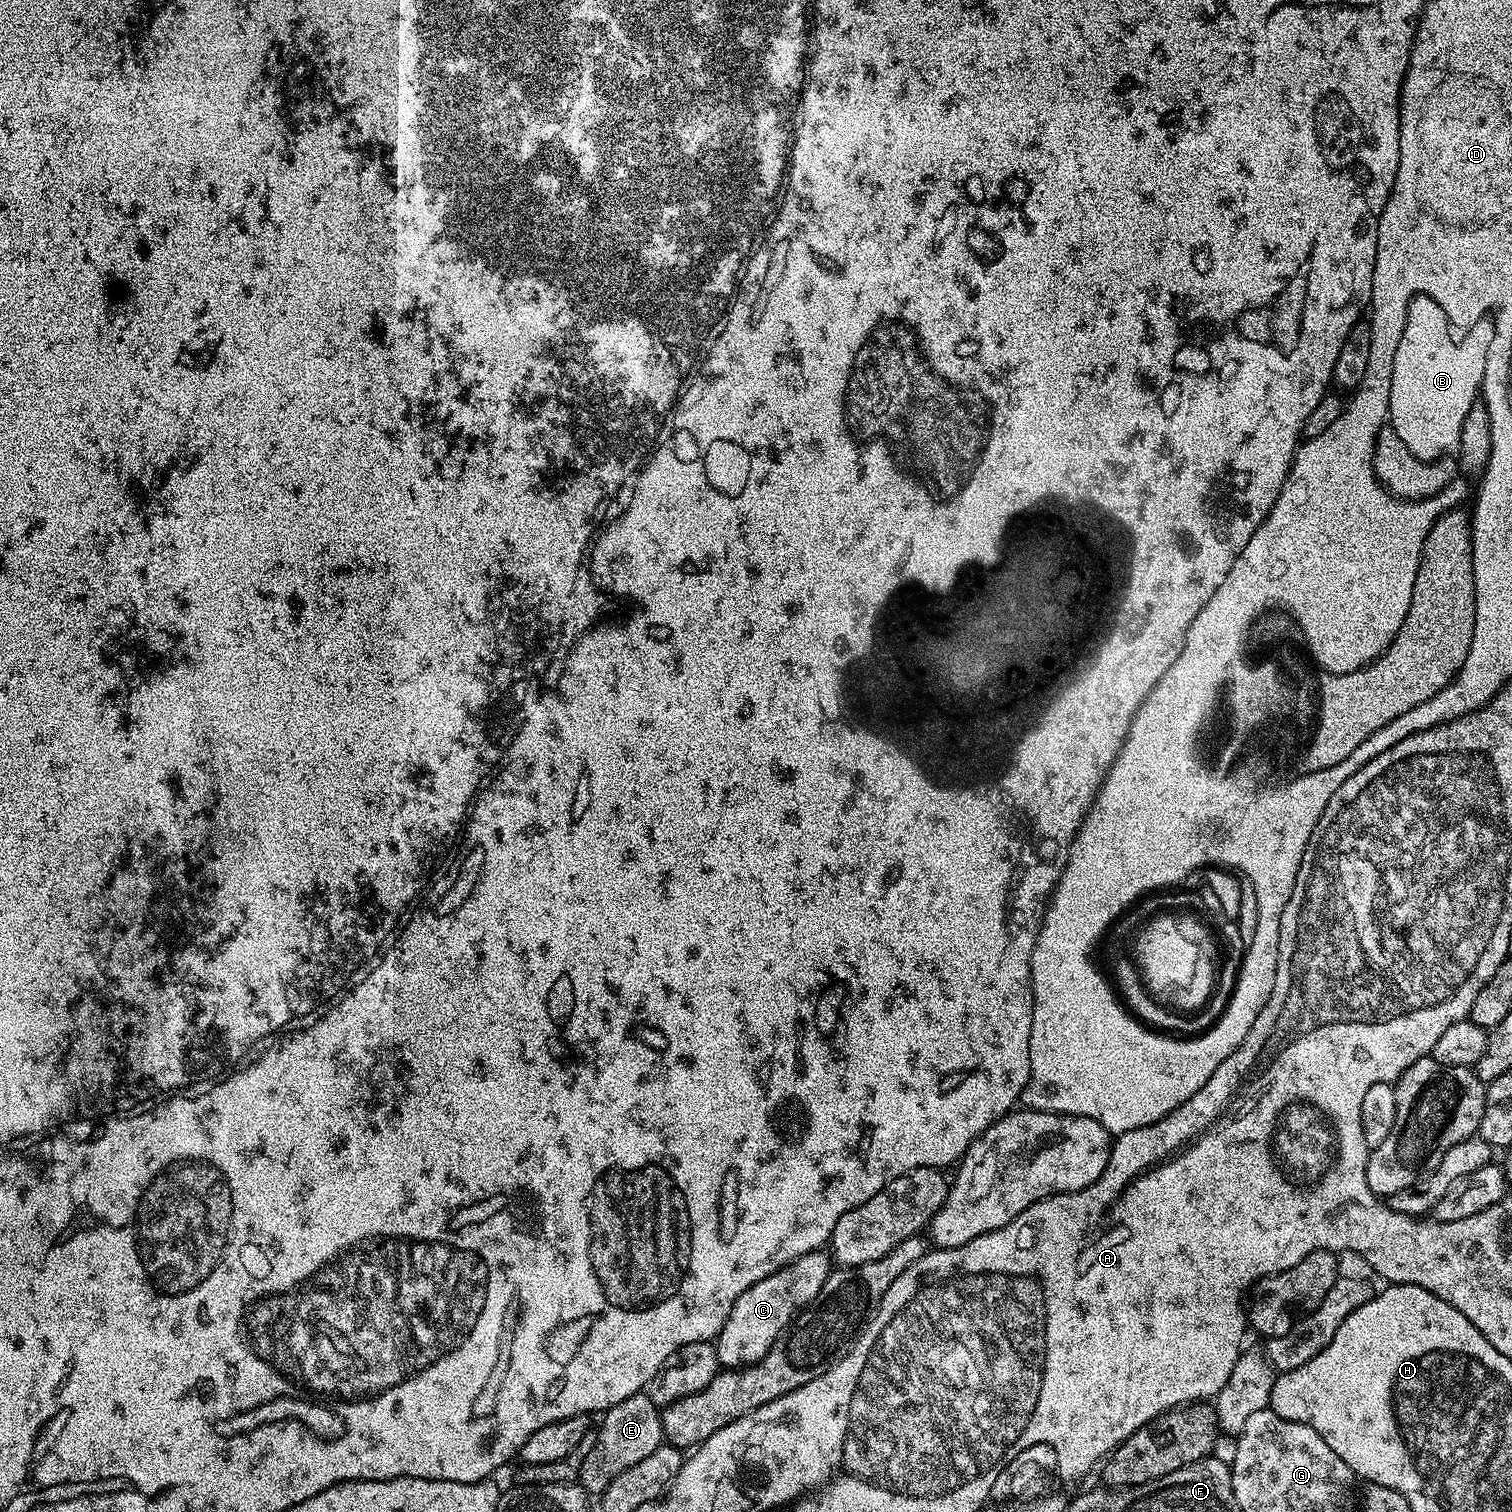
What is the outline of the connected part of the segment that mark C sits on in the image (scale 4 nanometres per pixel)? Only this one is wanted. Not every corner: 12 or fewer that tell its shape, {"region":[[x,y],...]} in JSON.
{"region":[[802,1254],[734,1302],[714,1343],[721,1369],[766,1358],[833,1270]]}

